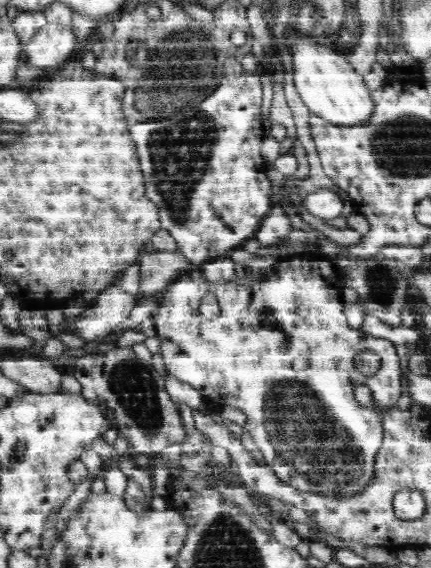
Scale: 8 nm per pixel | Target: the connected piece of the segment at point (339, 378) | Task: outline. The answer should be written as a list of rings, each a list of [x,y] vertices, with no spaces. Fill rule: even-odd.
[[[308,253],[298,255],[296,258],[287,255],[277,261],[275,269],[266,272],[269,277],[263,276],[259,283],[207,283],[199,275],[199,269],[193,271],[189,277],[174,281],[171,287],[163,291],[161,301],[156,311],[153,311],[151,319],[155,326],[156,338],[161,340],[162,349],[160,351],[165,362],[167,374],[173,376],[187,385],[195,387],[203,395],[203,404],[207,410],[213,412],[223,411],[223,407],[236,407],[240,409],[246,417],[244,427],[246,427],[255,442],[261,455],[269,469],[283,482],[289,483],[291,487],[297,487],[299,491],[319,491],[319,495],[355,495],[355,491],[363,491],[367,483],[371,483],[371,471],[375,471],[376,456],[379,454],[383,441],[383,418],[379,415],[379,408],[363,407],[355,398],[356,390],[367,387],[373,393],[373,401],[378,407],[395,407],[395,403],[402,395],[403,380],[400,358],[397,355],[396,347],[387,339],[379,339],[367,335],[367,331],[361,329],[351,329],[344,315],[344,303],[342,301],[341,275],[333,262],[329,262],[321,253]],[[214,292],[219,295],[218,303],[221,305],[221,313],[215,320],[207,321],[199,312],[201,301],[207,293]],[[367,351],[375,352],[381,360],[378,371],[371,371],[371,375],[363,375],[355,363],[359,363],[359,355],[367,355]]]

